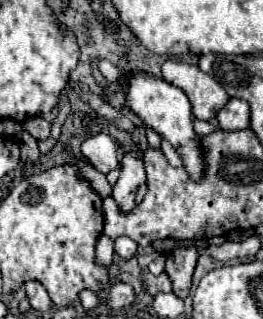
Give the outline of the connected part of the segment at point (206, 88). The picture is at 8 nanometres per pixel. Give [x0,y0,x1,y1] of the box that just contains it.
[162,59,230,121]

